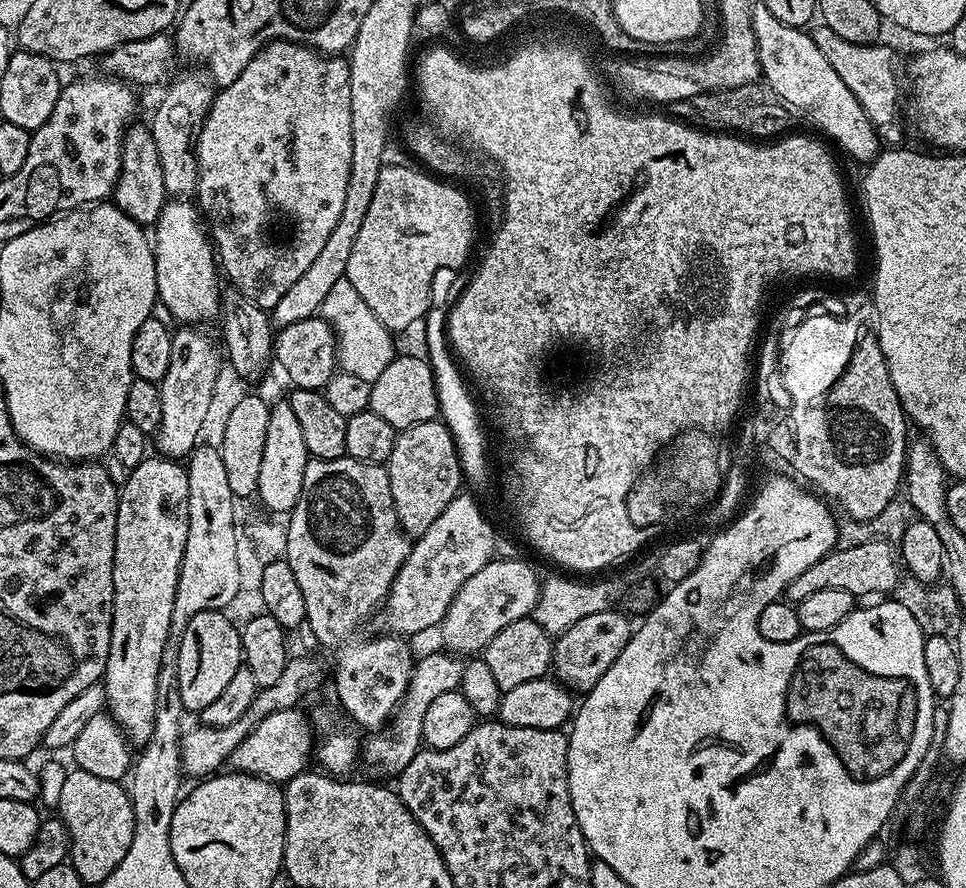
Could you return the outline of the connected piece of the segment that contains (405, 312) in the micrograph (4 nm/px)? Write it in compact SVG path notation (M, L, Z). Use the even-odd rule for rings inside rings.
M389 163L378 174L378 186L374 186L374 198L370 201L370 210L366 210L362 230L358 230L358 238L354 238L354 250L350 250L346 273L348 281L358 290L378 321L393 334L406 331L415 320L425 319L431 302L434 274L442 267L459 269L466 265L472 239L476 236L472 204L455 188L457 185L416 168Z

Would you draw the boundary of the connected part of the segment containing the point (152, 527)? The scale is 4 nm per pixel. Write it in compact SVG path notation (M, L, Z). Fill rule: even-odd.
M149 454L144 461L127 473L128 481L119 489L120 501L118 502L118 522L116 523L116 537L114 538L114 602L112 603L112 633L110 634L110 654L106 662L106 670L102 677L104 686L104 699L107 711L124 735L128 737L129 745L145 746L151 742L155 732L156 703L158 702L158 674L164 665L164 651L170 647L170 626L174 614L174 594L180 577L182 558L186 550L188 537L188 503L190 502L190 482L188 481L187 467L179 459Z

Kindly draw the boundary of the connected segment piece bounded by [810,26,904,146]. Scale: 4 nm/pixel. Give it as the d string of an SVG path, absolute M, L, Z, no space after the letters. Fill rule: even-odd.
M816 26L811 29L812 41L822 50L822 55L830 66L846 82L850 94L858 98L862 110L870 118L870 122L876 127L876 135L888 146L896 146L901 143L904 136L904 128L900 125L900 80L902 84L902 68L896 65L896 56L884 45L884 42L875 44L855 44L846 42L834 30L823 26Z

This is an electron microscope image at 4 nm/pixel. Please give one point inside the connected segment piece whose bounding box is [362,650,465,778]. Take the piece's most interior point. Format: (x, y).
(388, 752)

